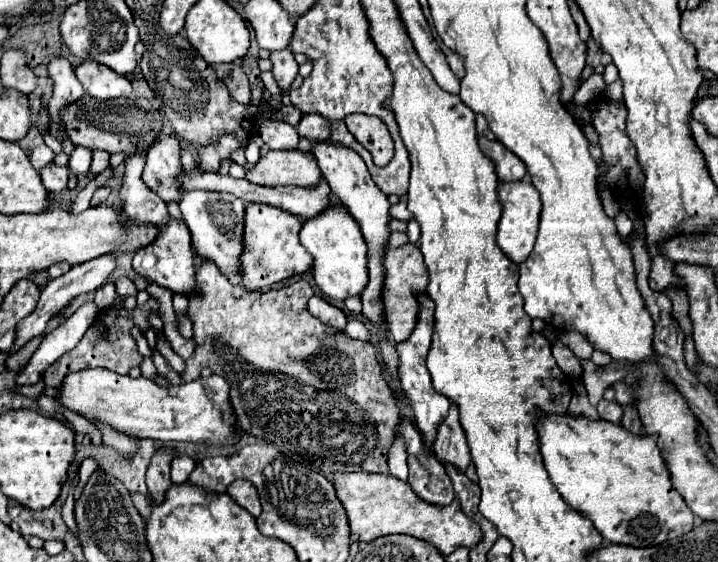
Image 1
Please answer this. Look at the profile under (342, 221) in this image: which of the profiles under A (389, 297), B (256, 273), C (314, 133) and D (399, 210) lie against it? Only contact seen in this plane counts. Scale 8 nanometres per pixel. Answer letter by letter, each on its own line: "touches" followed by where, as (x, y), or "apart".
A: apart
B: touches (304, 246)
C: apart
D: apart

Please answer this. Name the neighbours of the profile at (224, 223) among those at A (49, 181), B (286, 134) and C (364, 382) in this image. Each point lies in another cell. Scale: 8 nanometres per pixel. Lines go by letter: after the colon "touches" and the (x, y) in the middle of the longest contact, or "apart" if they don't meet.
A: apart
B: apart
C: touches (216, 267)

